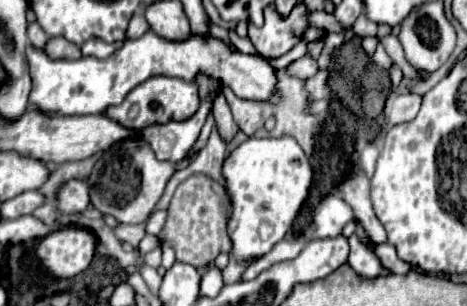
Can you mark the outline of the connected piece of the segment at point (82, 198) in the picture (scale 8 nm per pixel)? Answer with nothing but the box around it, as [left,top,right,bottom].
[60,180,90,214]

